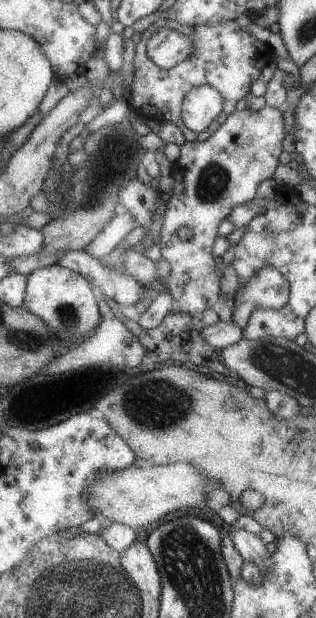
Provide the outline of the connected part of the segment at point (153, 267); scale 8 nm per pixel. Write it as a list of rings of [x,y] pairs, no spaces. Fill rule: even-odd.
[[[267,105],[260,111],[251,111],[246,108],[244,111],[236,111],[221,126],[221,129],[208,136],[208,139],[201,141],[187,141],[182,147],[181,158],[177,162],[180,166],[178,173],[178,189],[174,191],[172,199],[168,203],[166,220],[164,221],[161,249],[162,257],[171,263],[172,273],[164,281],[158,269],[158,263],[148,259],[138,251],[128,251],[126,254],[126,267],[130,276],[139,280],[142,284],[156,293],[167,290],[172,293],[176,300],[185,301],[190,312],[201,312],[203,315],[212,307],[219,307],[222,304],[222,281],[216,263],[214,243],[218,237],[218,227],[228,220],[231,214],[241,205],[252,202],[259,197],[260,189],[268,179],[274,178],[276,168],[280,165],[280,157],[284,153],[284,141],[286,141],[286,117],[282,109]],[[190,228],[193,232],[191,239],[182,239],[180,229]]]

